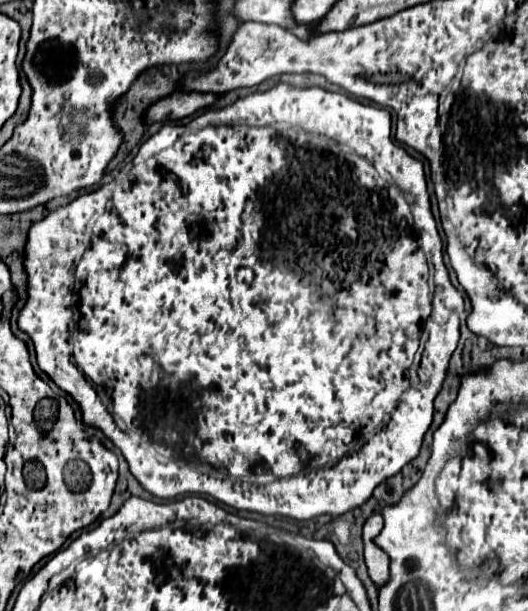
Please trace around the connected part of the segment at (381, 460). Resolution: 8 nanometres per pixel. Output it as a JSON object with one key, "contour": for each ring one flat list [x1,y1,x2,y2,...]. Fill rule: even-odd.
{"contour":[[279,83,263,93,247,95,245,99,237,99,233,105,223,109,209,109,197,115,185,127,165,125,141,145,131,169,117,181,103,185,89,195,77,197,69,205,31,225,23,249,23,269,27,273,27,303,19,311,17,325,31,337,39,369,47,373,61,391,73,397,81,409,81,421,85,425,101,429,105,437,109,437,115,447,121,449,133,477,145,491,159,499,173,499,181,493,211,495,213,499,237,511,281,515,297,521,309,521,319,515,343,515,355,507,361,507,381,481,399,473,403,465,419,455,423,435,433,419,433,401,441,391,449,359,459,341,459,313,463,311,463,297,451,285,449,271,443,263,443,243,431,213,423,163,413,159,399,143,391,139,389,111,361,105,343,93,331,93,321,87,299,89,287,83],[185,133,191,135,191,141,177,141,177,137],[315,179,321,179,319,187,313,185],[277,183,279,213,273,215,261,201],[407,194,413,195,410,205,403,199,403,195],[427,262,430,268,434,269,435,265,433,311,427,285],[147,277,153,277,159,289,153,287,153,281,149,285],[421,345,423,357,417,369,417,379,413,379,411,367]]}

